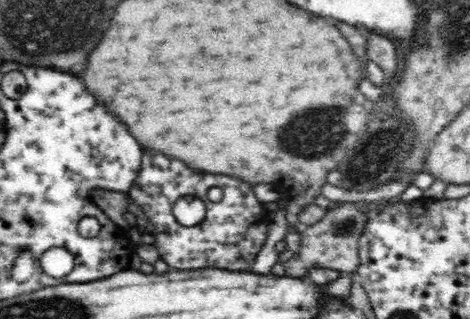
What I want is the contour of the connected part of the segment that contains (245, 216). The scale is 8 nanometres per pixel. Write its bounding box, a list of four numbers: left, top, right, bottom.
[128,150,273,272]

